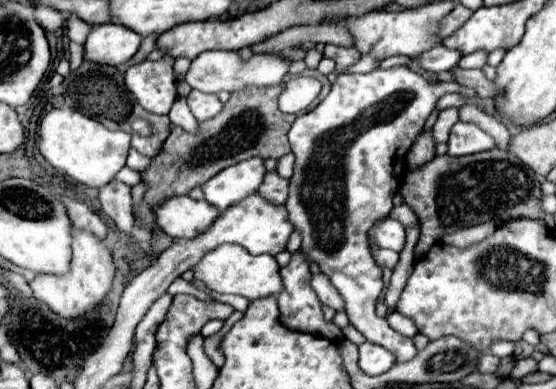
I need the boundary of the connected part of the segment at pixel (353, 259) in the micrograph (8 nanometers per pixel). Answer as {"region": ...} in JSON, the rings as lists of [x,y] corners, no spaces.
{"region":[[[405,66],[373,70],[367,74],[339,74],[327,98],[311,112],[297,116],[289,130],[289,144],[295,152],[295,174],[291,176],[291,192],[285,206],[291,212],[291,224],[303,234],[301,248],[313,262],[317,262],[321,272],[327,274],[333,286],[341,292],[351,324],[369,342],[395,354],[397,362],[411,360],[417,354],[417,348],[411,338],[395,332],[385,318],[375,316],[375,302],[383,290],[383,280],[381,268],[369,252],[367,232],[377,218],[391,212],[393,196],[399,190],[401,176],[405,174],[405,154],[423,130],[423,124],[439,98],[449,92],[461,93],[468,99],[477,95],[473,89],[455,82],[427,84],[425,78],[419,78]]]}

